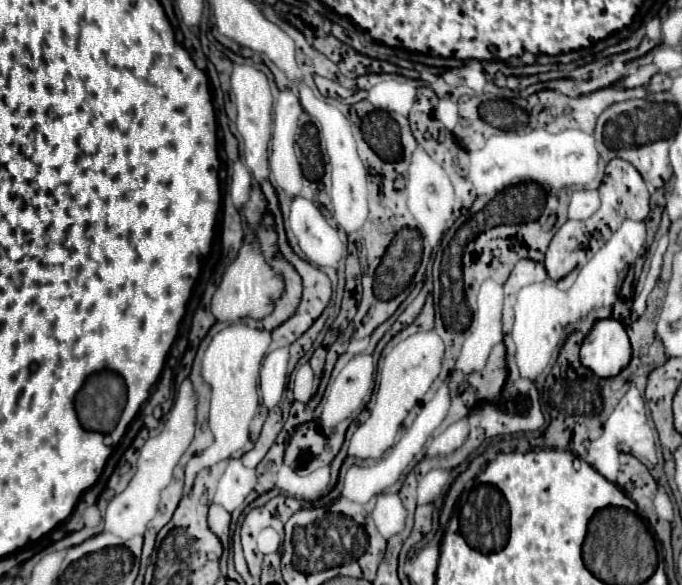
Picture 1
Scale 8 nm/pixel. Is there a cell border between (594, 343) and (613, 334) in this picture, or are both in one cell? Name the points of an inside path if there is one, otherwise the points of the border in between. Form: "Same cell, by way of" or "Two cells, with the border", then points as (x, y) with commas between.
Same cell, by way of (604, 339)

